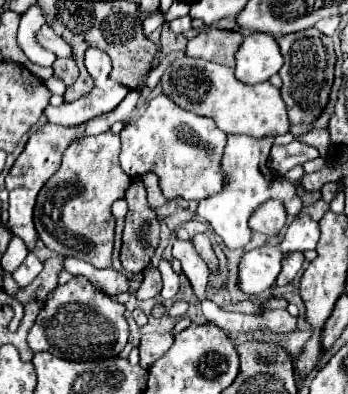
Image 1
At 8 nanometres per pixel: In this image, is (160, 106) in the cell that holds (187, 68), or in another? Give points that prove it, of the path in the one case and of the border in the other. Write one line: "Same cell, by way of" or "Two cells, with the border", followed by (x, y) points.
Two cells, with the border (163, 93), (170, 97), (174, 104), (181, 106), (184, 110), (193, 112), (198, 116), (211, 118), (215, 125), (227, 135)

